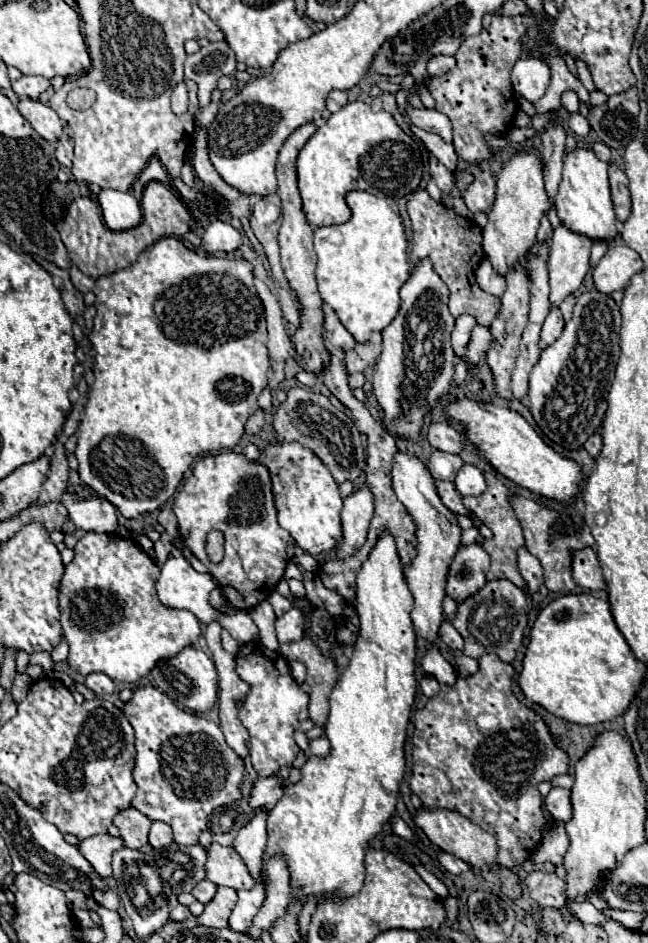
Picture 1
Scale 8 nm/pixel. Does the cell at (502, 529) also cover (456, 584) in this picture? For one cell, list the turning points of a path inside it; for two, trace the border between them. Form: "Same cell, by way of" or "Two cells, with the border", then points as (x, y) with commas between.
Two cells, with the border (481, 543), (490, 557), (490, 569), (487, 571), (486, 580)

